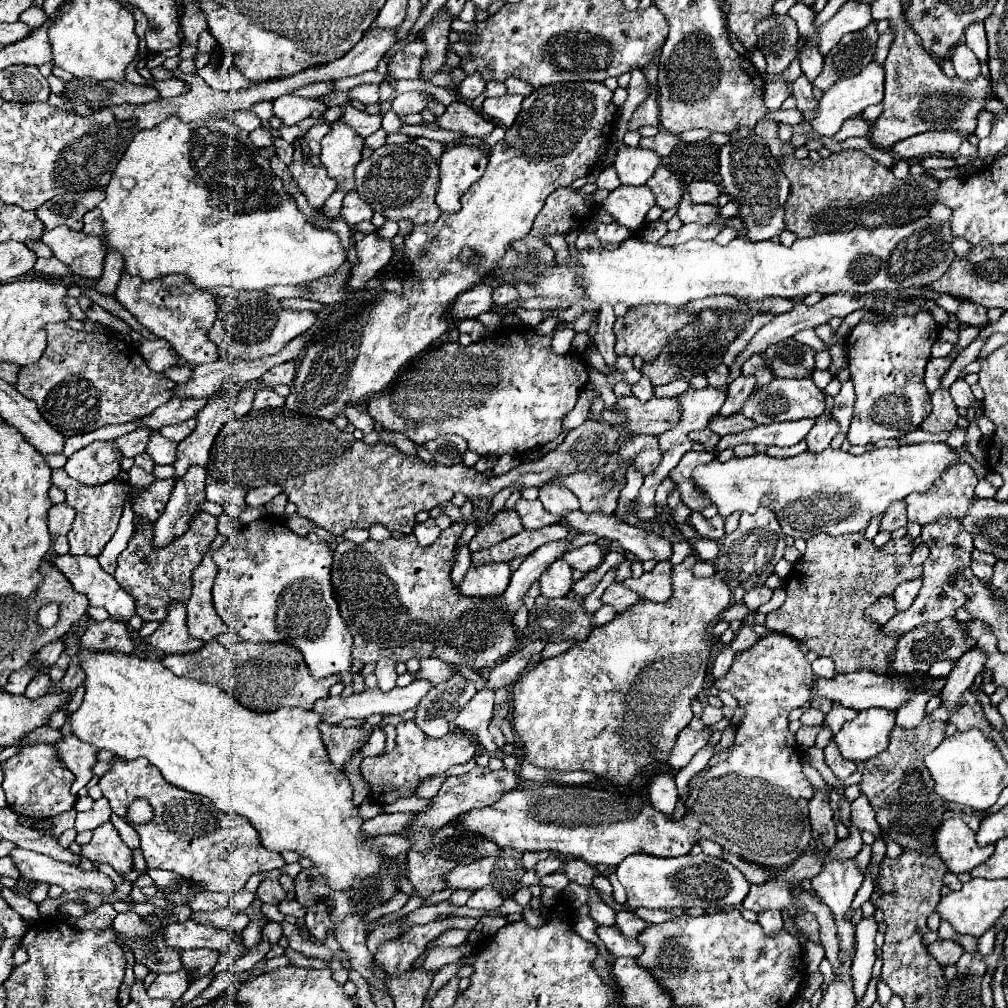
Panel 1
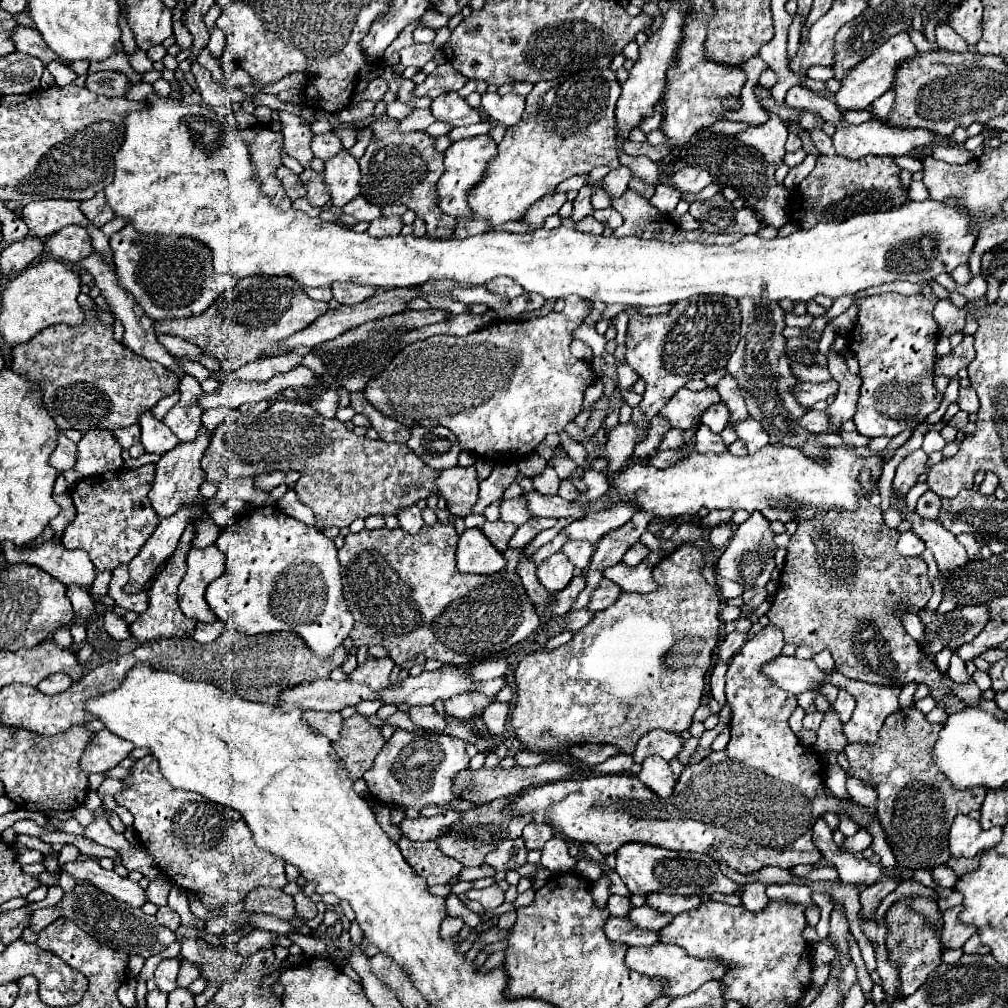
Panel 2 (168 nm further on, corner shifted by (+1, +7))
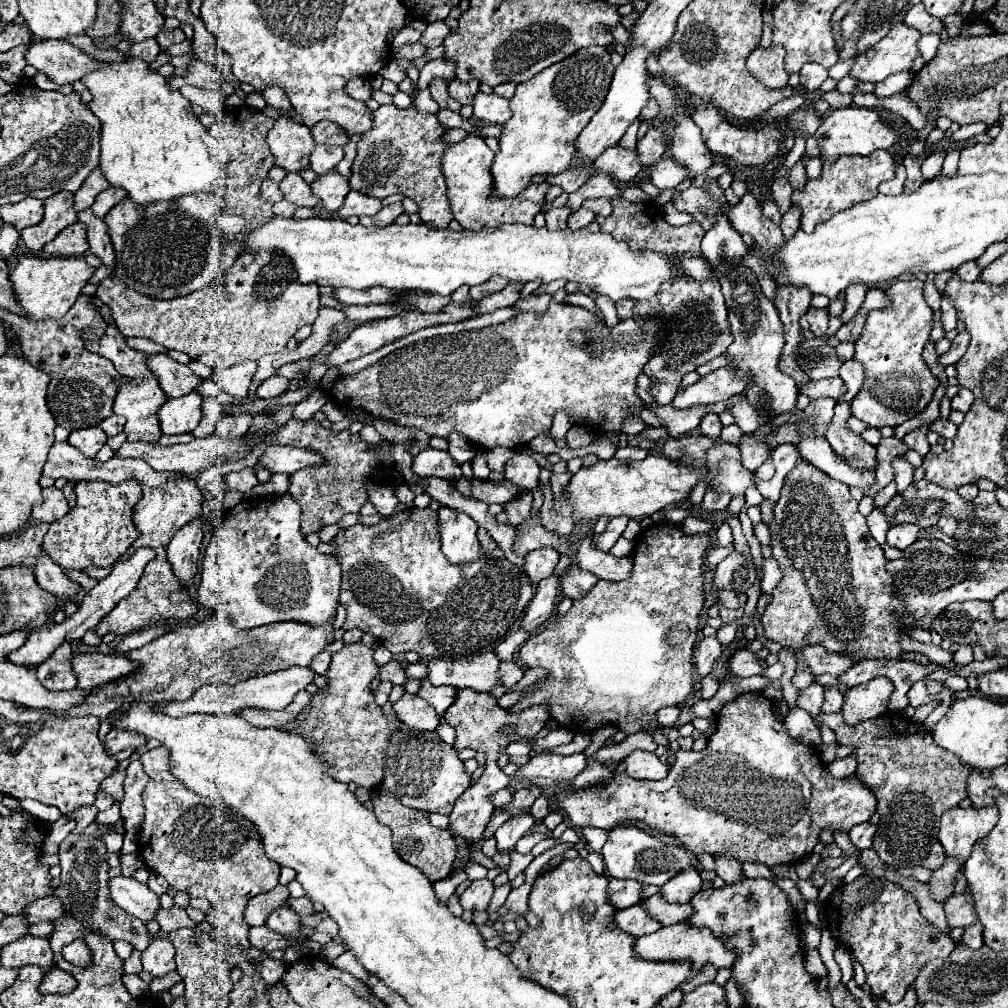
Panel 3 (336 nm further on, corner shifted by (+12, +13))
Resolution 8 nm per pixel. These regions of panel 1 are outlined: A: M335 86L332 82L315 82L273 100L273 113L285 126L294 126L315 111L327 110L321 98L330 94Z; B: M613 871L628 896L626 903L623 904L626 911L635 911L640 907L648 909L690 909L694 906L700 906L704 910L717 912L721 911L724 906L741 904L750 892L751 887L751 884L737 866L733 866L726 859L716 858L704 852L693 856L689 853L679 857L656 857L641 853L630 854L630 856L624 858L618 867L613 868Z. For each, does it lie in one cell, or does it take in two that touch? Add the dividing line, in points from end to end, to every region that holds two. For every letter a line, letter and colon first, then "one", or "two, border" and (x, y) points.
A: two, border (293, 94), (307, 97), (320, 99)
B: one

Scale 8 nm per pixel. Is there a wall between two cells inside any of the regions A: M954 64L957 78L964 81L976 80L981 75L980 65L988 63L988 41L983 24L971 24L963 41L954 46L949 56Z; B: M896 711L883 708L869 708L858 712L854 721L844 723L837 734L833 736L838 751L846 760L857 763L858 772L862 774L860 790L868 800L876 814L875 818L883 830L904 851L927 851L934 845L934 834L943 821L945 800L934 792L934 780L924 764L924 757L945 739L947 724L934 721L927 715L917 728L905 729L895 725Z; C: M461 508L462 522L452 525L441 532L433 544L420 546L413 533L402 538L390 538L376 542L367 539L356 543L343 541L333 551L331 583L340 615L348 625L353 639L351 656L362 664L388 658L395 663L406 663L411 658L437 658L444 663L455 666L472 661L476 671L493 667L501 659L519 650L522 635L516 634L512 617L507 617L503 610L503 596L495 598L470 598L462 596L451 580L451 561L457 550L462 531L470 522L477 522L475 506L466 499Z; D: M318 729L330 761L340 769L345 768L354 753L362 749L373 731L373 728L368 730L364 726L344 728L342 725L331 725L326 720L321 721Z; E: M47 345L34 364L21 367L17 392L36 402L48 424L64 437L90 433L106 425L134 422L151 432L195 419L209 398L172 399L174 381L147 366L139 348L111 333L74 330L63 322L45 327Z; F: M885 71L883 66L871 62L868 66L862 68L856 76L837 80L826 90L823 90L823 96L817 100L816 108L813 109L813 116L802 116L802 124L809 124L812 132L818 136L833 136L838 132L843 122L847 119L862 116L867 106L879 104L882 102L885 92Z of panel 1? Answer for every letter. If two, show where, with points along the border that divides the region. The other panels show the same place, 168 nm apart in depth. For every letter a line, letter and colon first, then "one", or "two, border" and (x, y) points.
A: two, border (963, 40), (965, 45), (981, 63)
B: two, border (895, 725), (889, 735), (888, 745), (878, 754), (857, 763)
C: one
D: one
E: two, border (171, 399), (151, 413), (139, 417), (134, 422)
F: one

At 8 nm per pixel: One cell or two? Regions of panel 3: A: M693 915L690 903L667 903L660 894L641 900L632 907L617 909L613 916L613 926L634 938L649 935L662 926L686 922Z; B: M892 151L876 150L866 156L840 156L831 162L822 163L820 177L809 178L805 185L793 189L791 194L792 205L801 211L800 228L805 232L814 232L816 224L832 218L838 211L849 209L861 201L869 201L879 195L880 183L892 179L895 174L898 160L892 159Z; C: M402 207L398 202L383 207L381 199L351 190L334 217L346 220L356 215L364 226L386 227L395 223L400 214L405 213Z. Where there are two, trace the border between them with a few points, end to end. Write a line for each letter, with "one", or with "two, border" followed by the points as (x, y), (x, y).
A: two, border (640, 904), (649, 916), (662, 925)
B: one
C: two, border (382, 205), (375, 215), (362, 215), (358, 217)

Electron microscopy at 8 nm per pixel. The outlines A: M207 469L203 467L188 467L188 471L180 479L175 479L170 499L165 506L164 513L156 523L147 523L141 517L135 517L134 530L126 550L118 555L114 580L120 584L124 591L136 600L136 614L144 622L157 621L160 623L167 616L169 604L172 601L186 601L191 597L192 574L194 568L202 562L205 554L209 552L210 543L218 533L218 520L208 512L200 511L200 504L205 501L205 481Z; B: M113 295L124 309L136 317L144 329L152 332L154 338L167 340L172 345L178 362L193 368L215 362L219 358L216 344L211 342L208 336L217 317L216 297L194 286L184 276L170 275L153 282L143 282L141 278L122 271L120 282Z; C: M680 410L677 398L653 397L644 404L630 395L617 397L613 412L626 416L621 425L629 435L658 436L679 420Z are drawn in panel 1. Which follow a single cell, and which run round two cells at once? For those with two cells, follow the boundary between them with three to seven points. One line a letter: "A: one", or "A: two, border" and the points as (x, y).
A: two, border (199, 511), (190, 518), (182, 534), (160, 547), (152, 539), (154, 523)
B: one
C: one

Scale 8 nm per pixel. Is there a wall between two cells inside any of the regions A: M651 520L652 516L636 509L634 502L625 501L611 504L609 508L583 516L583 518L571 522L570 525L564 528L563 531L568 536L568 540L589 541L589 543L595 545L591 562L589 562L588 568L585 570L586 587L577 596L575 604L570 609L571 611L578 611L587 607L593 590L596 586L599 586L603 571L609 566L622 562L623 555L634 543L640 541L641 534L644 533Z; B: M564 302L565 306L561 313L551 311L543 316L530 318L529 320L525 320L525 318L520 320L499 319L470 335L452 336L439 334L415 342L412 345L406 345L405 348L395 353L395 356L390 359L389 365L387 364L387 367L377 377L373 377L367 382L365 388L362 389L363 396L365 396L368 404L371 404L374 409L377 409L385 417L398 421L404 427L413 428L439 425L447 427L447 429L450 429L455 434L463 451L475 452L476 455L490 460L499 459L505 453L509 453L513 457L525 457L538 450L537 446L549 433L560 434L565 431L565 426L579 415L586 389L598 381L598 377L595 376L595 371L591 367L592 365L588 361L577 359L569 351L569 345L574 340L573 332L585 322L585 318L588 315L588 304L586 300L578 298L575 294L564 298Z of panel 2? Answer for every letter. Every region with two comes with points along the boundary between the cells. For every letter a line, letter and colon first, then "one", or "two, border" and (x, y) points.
A: two, border (638, 510), (623, 524), (607, 532), (594, 544)
B: one

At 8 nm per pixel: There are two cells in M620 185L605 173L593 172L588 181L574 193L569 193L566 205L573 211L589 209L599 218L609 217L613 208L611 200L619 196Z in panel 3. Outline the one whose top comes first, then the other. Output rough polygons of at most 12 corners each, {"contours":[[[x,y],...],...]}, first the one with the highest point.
{"contours":[[[593,172],[569,193],[566,205],[578,211],[587,199],[619,196],[620,185],[605,173]],[[587,199],[581,208],[593,211],[599,218],[613,211],[611,199]]]}

